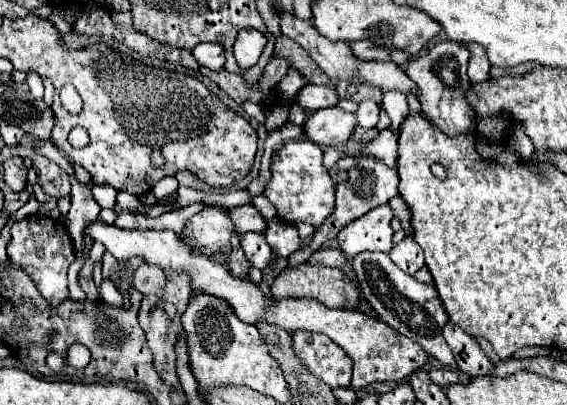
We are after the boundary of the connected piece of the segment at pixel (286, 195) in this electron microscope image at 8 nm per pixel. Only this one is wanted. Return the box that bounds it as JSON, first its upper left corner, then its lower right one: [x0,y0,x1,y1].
[264,141,334,227]

